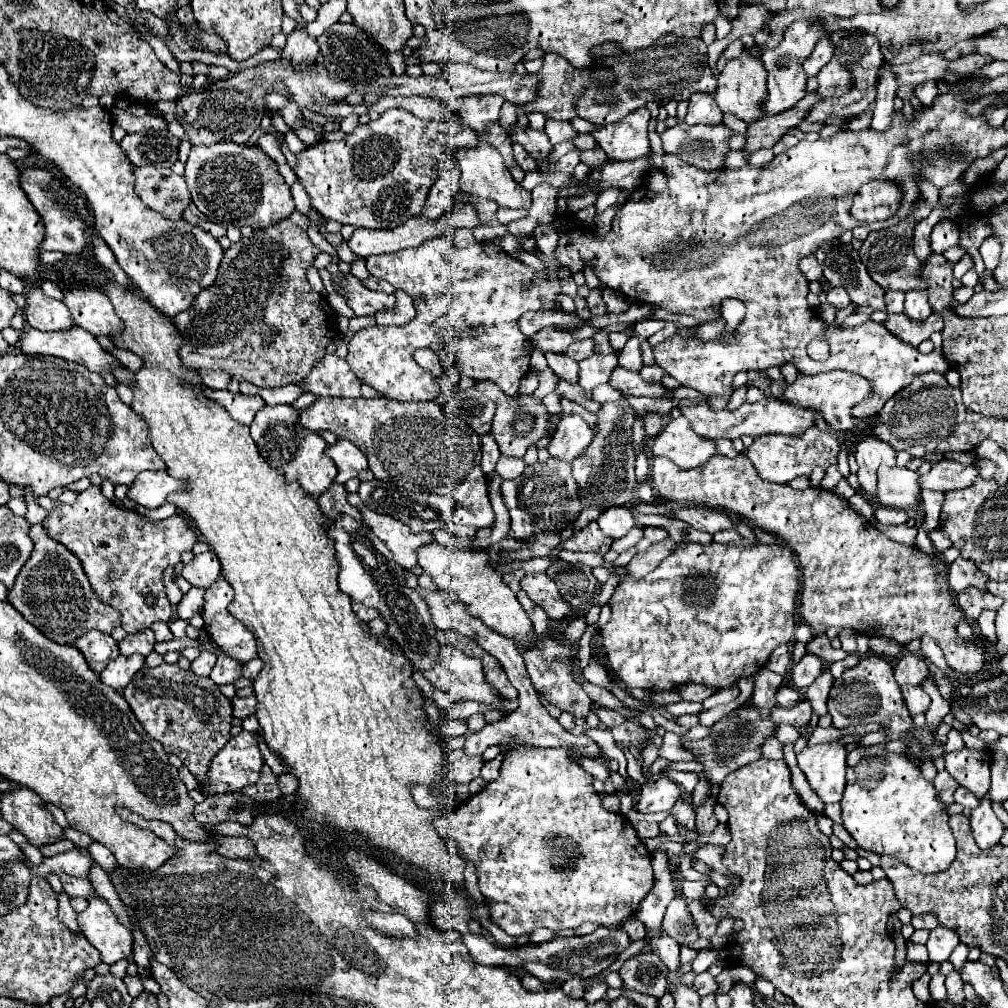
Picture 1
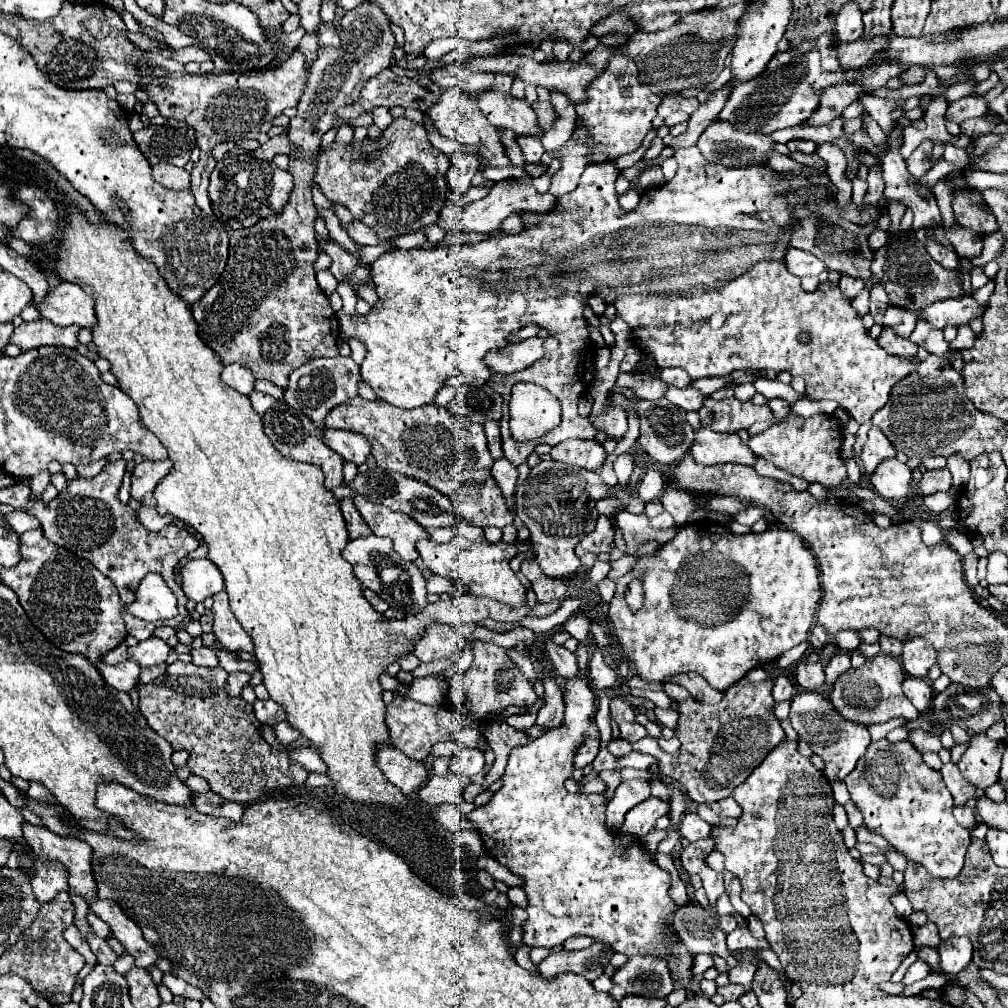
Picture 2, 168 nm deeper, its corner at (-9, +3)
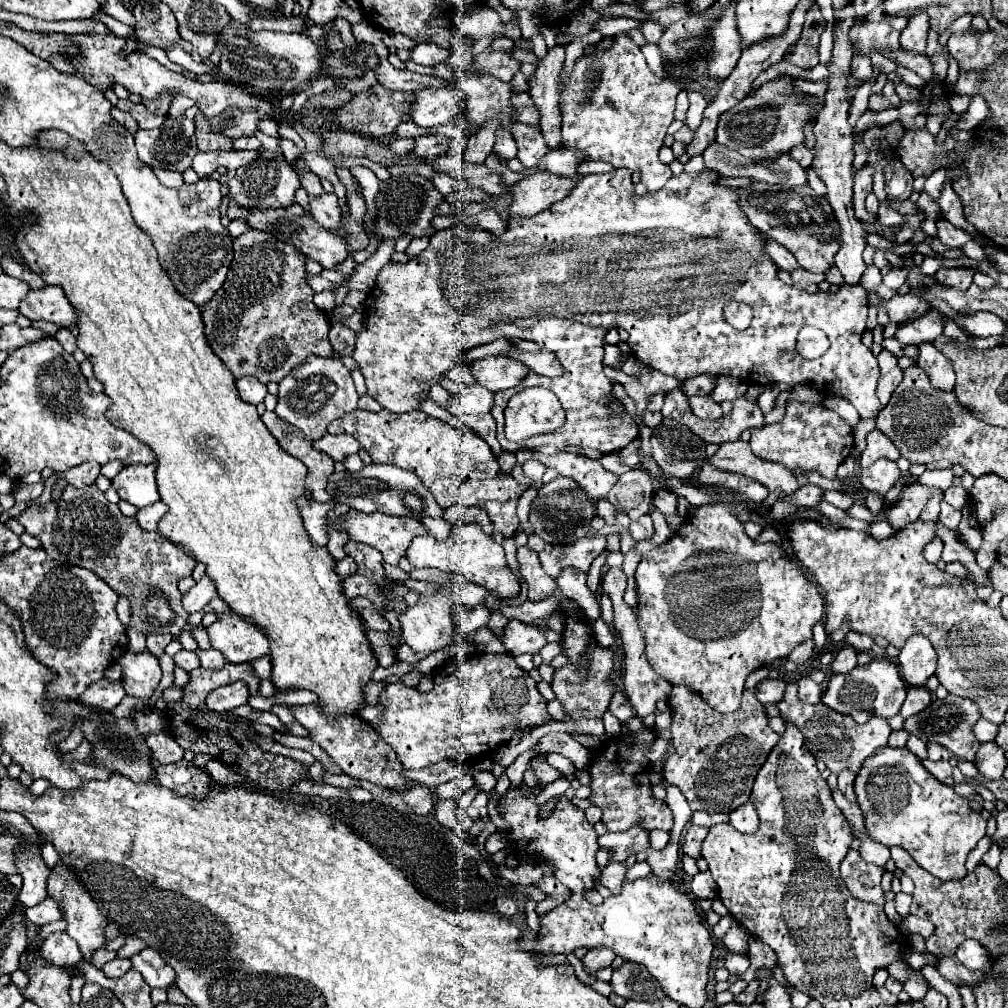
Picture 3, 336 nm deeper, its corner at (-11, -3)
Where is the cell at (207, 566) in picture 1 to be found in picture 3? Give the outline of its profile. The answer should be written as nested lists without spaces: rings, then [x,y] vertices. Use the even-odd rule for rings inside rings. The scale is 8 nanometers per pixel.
[[[204,575],[202,581],[196,583],[196,585],[182,597],[182,609],[184,609],[186,613],[202,611],[212,597],[216,597],[216,587],[214,587],[212,581]]]

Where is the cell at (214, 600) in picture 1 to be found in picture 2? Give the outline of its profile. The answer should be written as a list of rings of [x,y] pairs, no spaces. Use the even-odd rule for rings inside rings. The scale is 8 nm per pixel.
[[[226,591],[216,593],[214,597],[214,605],[212,605],[212,613],[214,613],[214,635],[216,639],[228,649],[228,651],[254,651],[254,643],[250,639],[250,635],[244,631],[244,627],[238,623],[238,619],[234,617],[234,613],[228,607],[228,595]]]

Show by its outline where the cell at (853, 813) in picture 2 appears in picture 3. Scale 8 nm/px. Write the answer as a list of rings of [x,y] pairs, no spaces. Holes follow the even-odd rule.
[[[844,770],[837,775],[838,780],[838,788],[842,793],[844,793],[845,797],[848,797],[848,801],[856,801],[856,797],[854,797],[854,780],[857,776],[857,773],[851,772],[849,770]]]

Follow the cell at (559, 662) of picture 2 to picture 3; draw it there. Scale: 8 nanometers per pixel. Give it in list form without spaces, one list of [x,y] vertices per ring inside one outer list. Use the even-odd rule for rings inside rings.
[[[508,621],[508,625],[504,627],[502,643],[510,655],[520,655],[520,653],[534,655],[536,649],[546,645],[546,637],[544,631],[536,625],[522,621]]]

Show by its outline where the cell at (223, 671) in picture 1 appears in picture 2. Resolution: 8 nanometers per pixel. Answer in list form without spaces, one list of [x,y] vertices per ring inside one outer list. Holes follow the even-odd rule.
[[[240,671],[230,673],[230,675],[228,675],[228,681],[226,681],[226,691],[228,691],[228,695],[230,695],[230,697],[238,697],[240,691],[242,691],[242,687],[244,687],[248,681],[250,681],[250,675],[248,675],[248,673],[240,673]]]

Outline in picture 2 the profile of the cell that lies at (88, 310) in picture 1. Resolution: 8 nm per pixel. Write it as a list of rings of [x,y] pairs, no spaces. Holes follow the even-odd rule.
[[[62,281],[56,289],[50,289],[36,309],[42,317],[56,325],[80,325],[92,329],[96,323],[94,299],[82,291],[82,287],[66,281]]]

